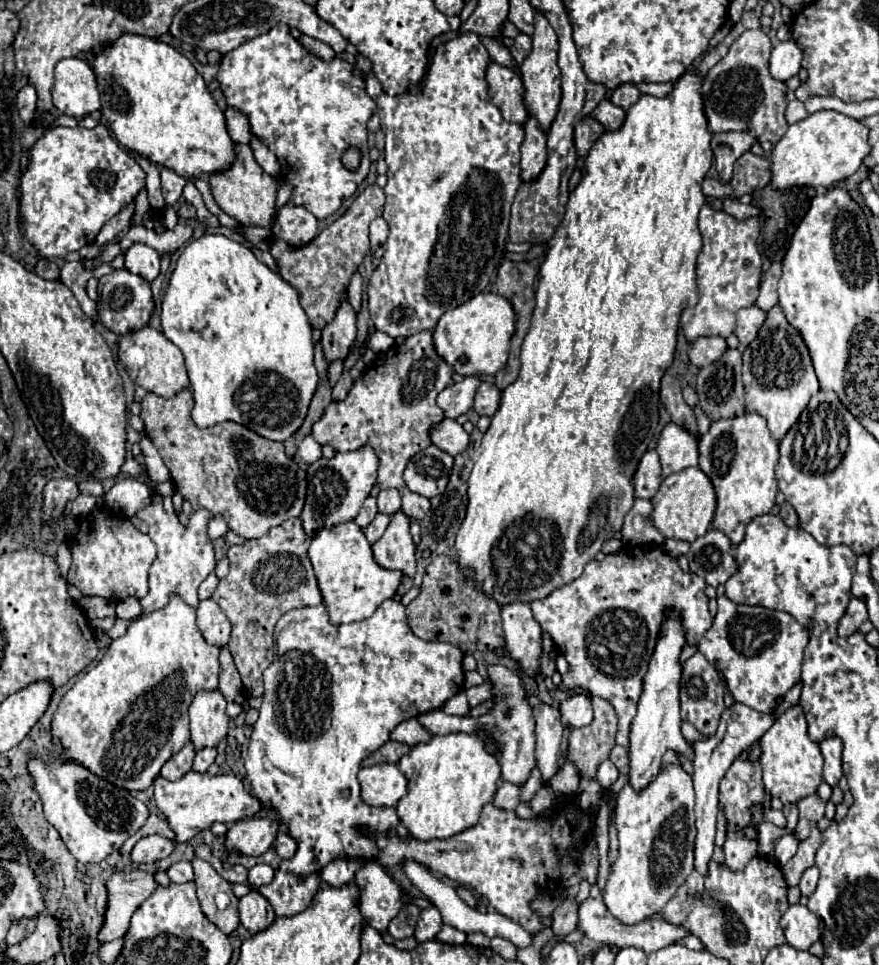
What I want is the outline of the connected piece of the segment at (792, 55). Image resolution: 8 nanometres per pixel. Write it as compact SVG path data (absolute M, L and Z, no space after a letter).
M794 41L778 43L770 53L770 75L778 81L788 81L798 75L802 63L802 51Z

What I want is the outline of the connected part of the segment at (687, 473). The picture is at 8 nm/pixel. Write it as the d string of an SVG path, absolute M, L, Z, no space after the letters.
M688 467L662 481L660 491L652 497L652 505L652 525L666 539L682 539L692 543L700 535L706 535L712 525L716 511L716 493L710 479L704 475L704 471L700 471L700 467Z

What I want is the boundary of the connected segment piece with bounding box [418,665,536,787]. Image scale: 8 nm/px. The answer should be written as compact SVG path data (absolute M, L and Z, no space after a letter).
M490 665L488 667L490 681L494 683L494 697L496 705L490 713L482 717L450 717L446 719L446 713L442 709L428 711L418 717L418 721L432 733L432 735L446 735L446 725L448 731L452 733L472 733L478 729L490 731L496 741L500 743L500 767L502 767L502 779L508 783L520 783L520 787L528 781L530 771L536 765L534 759L534 717L532 717L532 707L526 701L522 679L518 673L502 667L502 665Z

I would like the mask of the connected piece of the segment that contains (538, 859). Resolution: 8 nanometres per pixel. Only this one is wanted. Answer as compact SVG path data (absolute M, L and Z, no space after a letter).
M492 803L482 809L478 825L442 841L418 841L414 837L402 839L394 833L380 835L374 833L376 843L380 847L378 863L384 867L392 867L402 863L404 859L418 861L428 869L460 883L472 887L478 895L486 897L490 905L520 923L528 933L536 935L542 929L542 921L532 913L530 901L542 891L558 891L560 887L560 869L558 857L568 853L570 857L580 857L580 847L584 835L590 835L592 821L590 817L580 817L574 805L568 805L562 813L550 819L518 819L514 811L504 811L494 807Z

